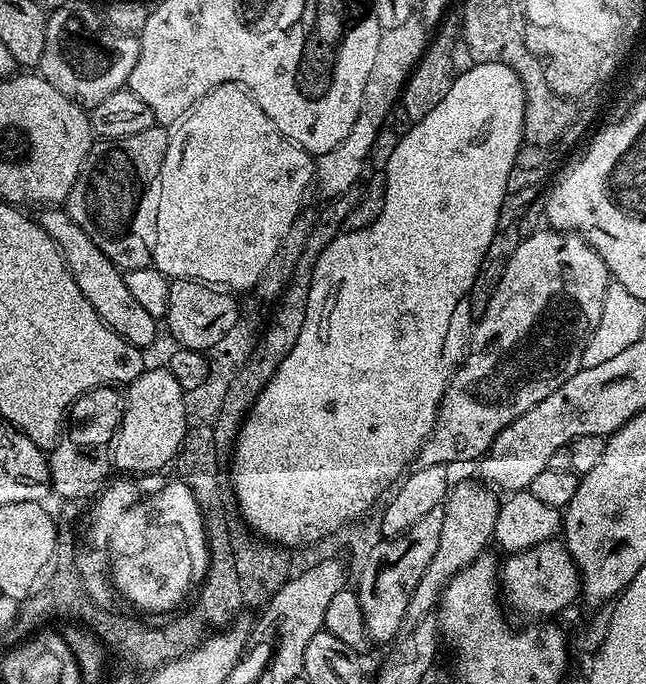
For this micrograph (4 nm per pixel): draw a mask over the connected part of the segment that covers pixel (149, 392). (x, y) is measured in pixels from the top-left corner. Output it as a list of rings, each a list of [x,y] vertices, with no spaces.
[[[149,367],[137,380],[127,385],[124,396],[124,417],[120,419],[119,429],[110,448],[110,460],[124,472],[156,472],[173,459],[179,457],[182,438],[188,433],[190,425],[186,415],[186,391],[179,385],[174,374],[167,367]]]

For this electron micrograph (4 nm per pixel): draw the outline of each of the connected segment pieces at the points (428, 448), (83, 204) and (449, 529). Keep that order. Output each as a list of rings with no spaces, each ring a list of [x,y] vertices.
[[[547,231],[525,235],[512,256],[508,257],[484,315],[475,321],[476,329],[471,329],[474,343],[446,386],[432,432],[416,453],[415,467],[453,466],[467,460],[479,461],[507,424],[526,414],[526,410],[538,406],[542,398],[554,394],[566,378],[582,367],[586,342],[598,326],[598,318],[602,318],[602,302],[610,283],[608,267],[576,233]]]
[[[153,126],[138,134],[126,134],[126,138],[97,139],[68,195],[68,217],[78,222],[94,246],[121,270],[152,264],[160,171],[168,138],[169,133],[163,127]]]
[[[479,479],[460,480],[451,485],[447,500],[442,505],[442,535],[438,538],[438,550],[426,566],[426,574],[418,578],[418,586],[410,594],[407,619],[419,622],[439,605],[444,588],[466,566],[470,566],[480,555],[485,553],[487,544],[493,543],[494,522],[498,522],[500,500],[489,485]]]

